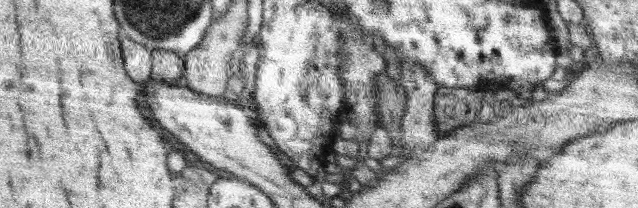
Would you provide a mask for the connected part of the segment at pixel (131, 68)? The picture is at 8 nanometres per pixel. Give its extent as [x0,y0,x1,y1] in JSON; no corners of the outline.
[120,35,153,84]

